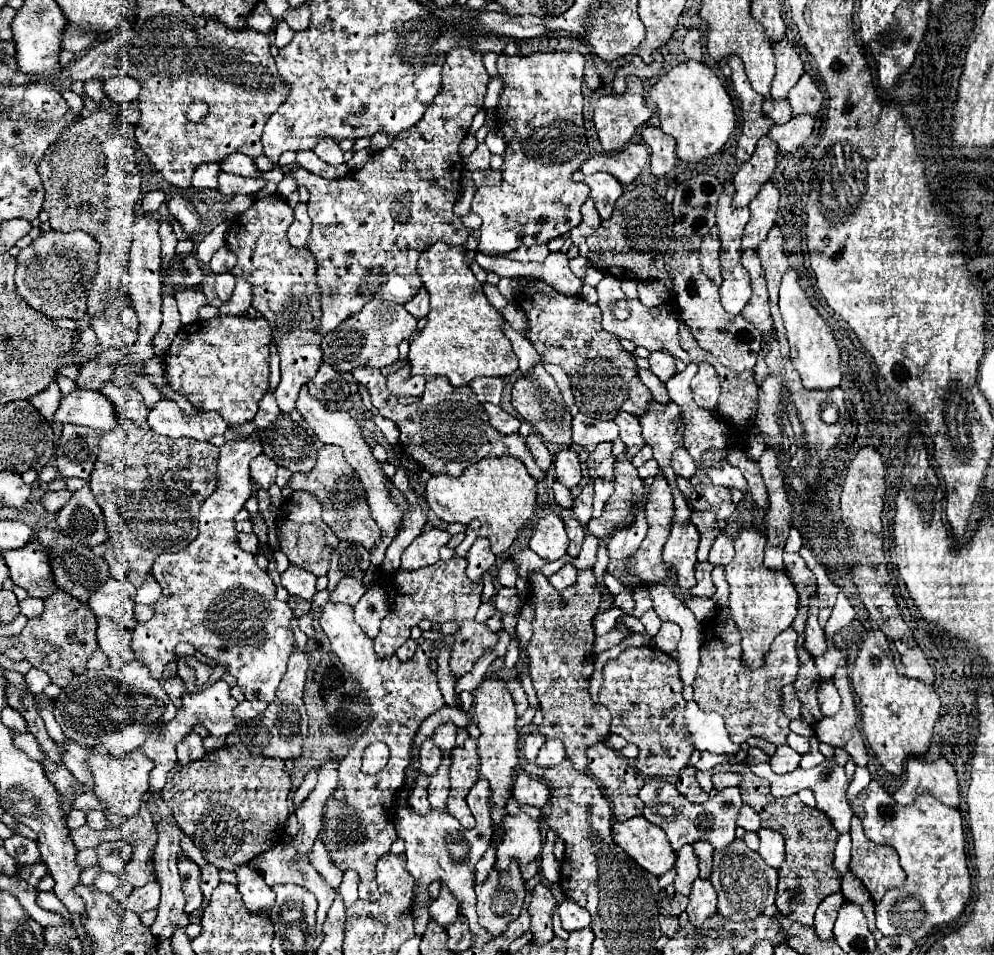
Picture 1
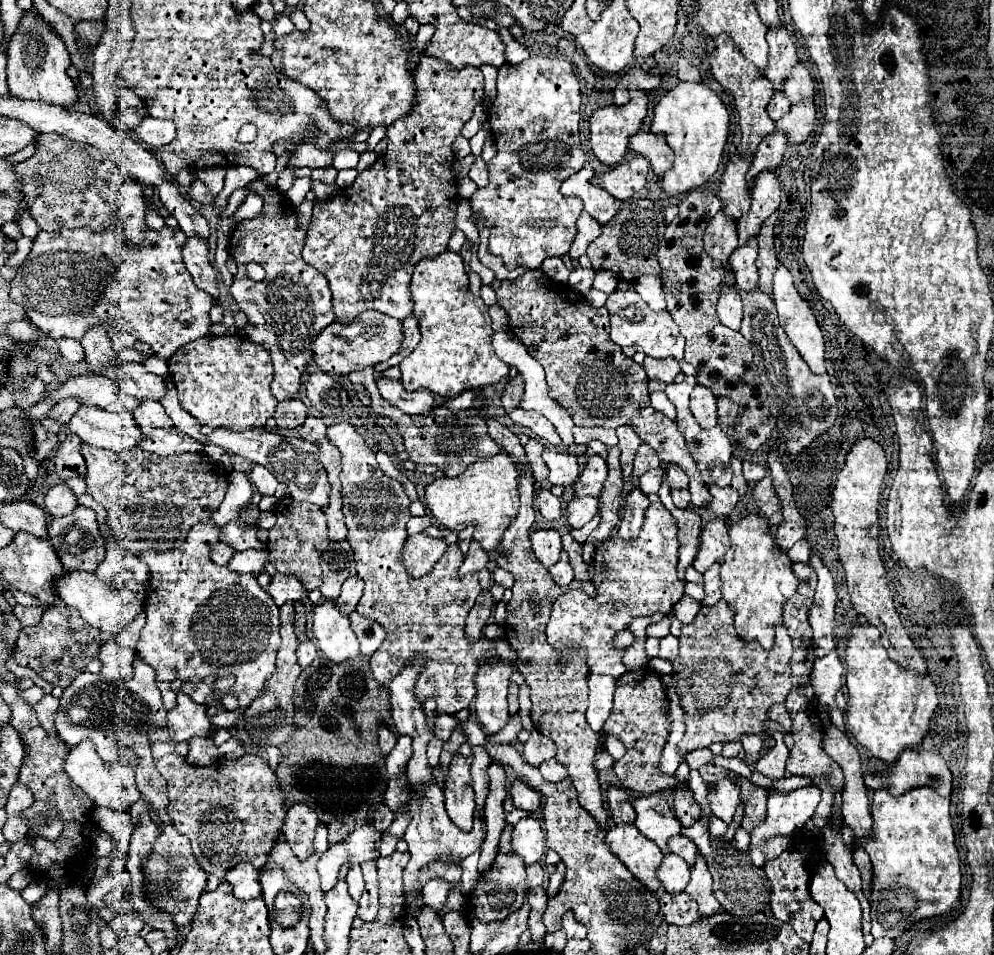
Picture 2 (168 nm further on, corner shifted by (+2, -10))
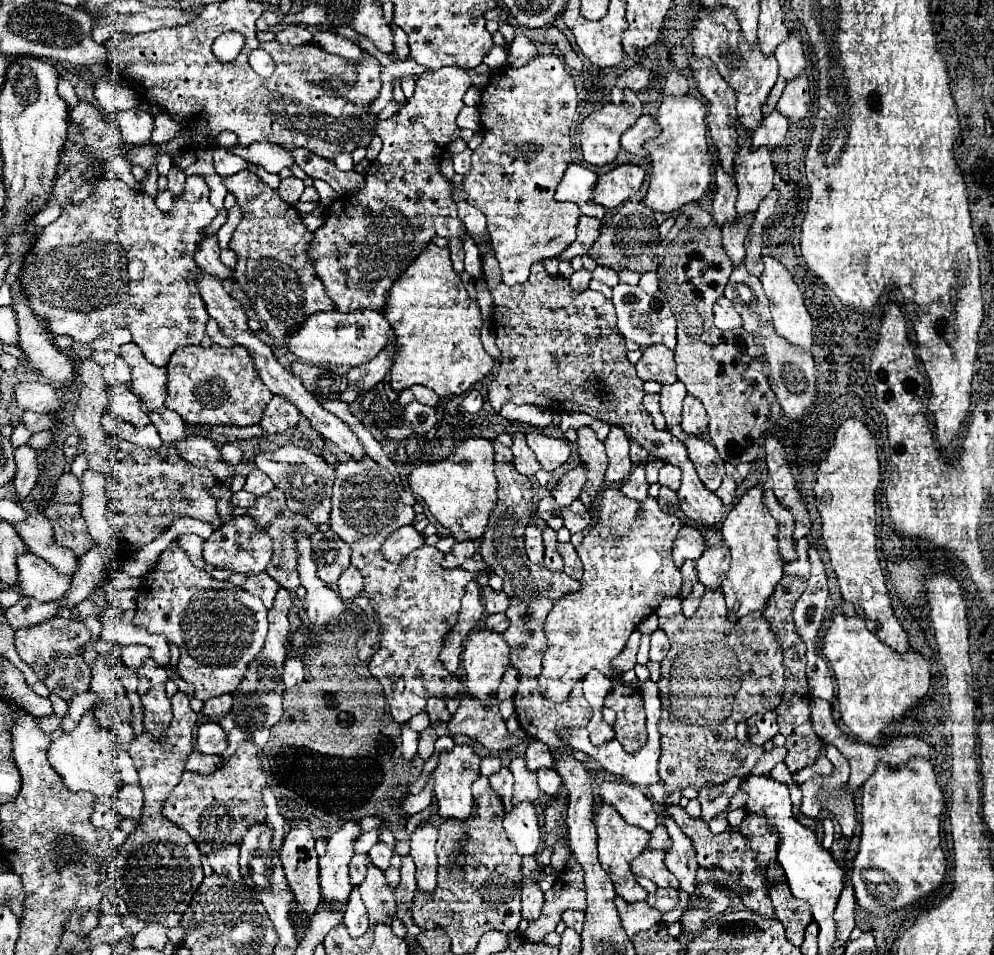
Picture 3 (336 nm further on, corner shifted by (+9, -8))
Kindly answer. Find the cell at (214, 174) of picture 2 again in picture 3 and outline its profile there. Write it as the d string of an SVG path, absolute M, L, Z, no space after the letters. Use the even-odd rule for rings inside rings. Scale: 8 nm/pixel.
M200 174L186 178L184 194L174 196L170 214L162 214L154 198L140 190L130 190L122 180L98 178L94 192L80 206L66 206L58 220L48 224L24 256L20 282L32 312L46 322L50 334L66 334L76 342L92 342L114 328L128 328L132 340L142 348L148 362L166 366L172 352L184 344L200 344L206 336L206 306L198 294L194 274L194 250L202 230L214 220L216 208L210 204L210 188Z

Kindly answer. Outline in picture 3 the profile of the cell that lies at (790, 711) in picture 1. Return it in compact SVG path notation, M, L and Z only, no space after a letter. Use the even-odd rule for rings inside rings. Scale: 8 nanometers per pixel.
M764 712L764 714L754 714L748 720L748 726L756 728L756 734L752 736L754 744L764 744L766 740L774 738L778 734L778 724L776 724L776 714L772 712Z

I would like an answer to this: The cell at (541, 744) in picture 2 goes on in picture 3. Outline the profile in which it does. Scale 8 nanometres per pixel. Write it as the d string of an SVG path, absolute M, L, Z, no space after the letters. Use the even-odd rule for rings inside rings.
M528 738L526 740L526 754L524 754L524 758L526 758L526 764L528 764L530 770L538 770L542 766L550 766L552 768L550 748L544 742L536 740L536 738Z

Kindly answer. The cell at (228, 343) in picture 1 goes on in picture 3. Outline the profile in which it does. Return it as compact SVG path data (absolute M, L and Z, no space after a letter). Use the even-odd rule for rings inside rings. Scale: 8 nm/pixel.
M212 344L208 348L182 346L178 348L168 366L168 398L166 408L178 412L186 424L200 426L250 426L258 424L264 408L272 400L268 386L258 378L254 360L244 346L224 348Z

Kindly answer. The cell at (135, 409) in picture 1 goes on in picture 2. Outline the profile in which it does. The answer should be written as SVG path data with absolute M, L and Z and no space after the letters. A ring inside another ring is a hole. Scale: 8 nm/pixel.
M177 428L169 430L155 430L153 436L147 436L143 442L139 442L139 448L149 450L159 456L173 456L173 454L201 454L203 444L197 442L195 438L179 432Z

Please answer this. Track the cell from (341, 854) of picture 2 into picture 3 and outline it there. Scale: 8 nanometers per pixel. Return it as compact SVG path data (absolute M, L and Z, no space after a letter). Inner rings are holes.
M371 863L367 867L364 882L360 884L360 894L368 908L370 924L376 924L376 922L392 924L392 920L396 918L394 888L384 884L382 870Z

